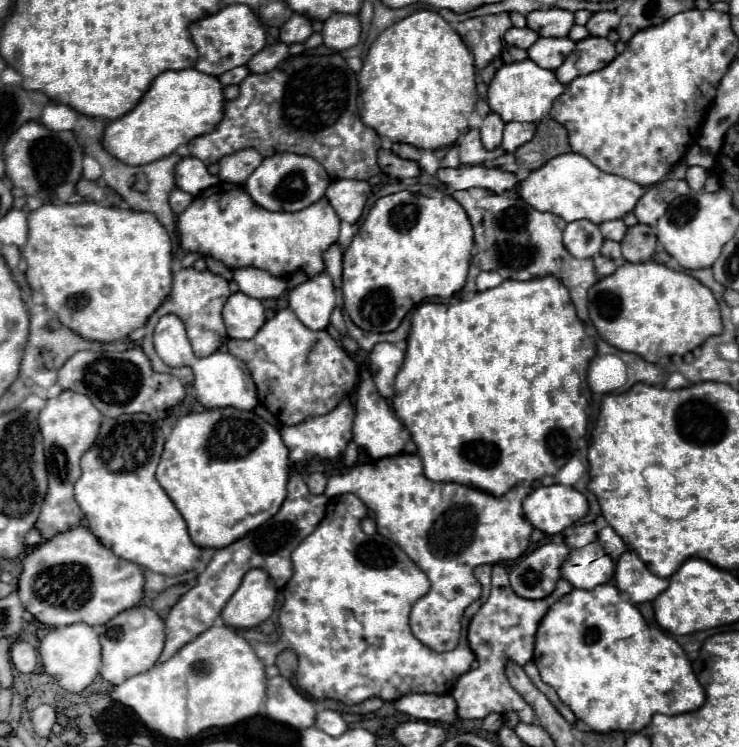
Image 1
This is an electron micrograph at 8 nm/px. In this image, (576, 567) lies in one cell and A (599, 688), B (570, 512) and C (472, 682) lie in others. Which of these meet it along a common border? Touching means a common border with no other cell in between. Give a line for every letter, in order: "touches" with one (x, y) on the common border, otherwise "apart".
A: touches (592, 588)
B: apart
C: touches (568, 581)

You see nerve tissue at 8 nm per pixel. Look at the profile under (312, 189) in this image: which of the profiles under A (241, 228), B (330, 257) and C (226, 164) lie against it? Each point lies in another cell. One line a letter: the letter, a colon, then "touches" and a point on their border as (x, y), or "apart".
A: touches (278, 211)
B: apart
C: touches (252, 172)

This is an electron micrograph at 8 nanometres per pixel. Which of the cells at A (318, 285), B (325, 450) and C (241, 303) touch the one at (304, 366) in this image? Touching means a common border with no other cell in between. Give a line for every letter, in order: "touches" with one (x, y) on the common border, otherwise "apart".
A: touches (302, 322)
B: touches (317, 415)
C: touches (252, 336)

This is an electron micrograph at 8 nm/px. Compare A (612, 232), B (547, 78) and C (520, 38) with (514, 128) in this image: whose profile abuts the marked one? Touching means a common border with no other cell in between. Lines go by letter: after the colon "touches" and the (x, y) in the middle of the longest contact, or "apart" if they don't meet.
A: apart
B: touches (521, 121)
C: apart

